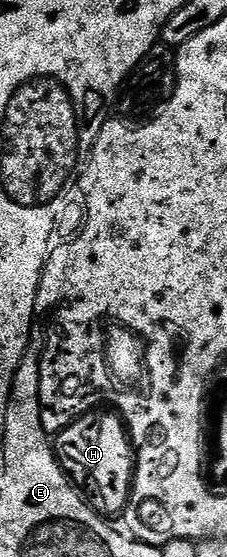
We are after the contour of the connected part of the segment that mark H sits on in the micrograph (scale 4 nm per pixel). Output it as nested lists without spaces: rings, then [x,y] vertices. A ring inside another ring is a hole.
[[[91,410],[80,415],[56,435],[53,445],[60,465],[72,481],[90,496],[91,505],[101,514],[120,515],[130,501],[135,452],[122,417],[101,411]]]

